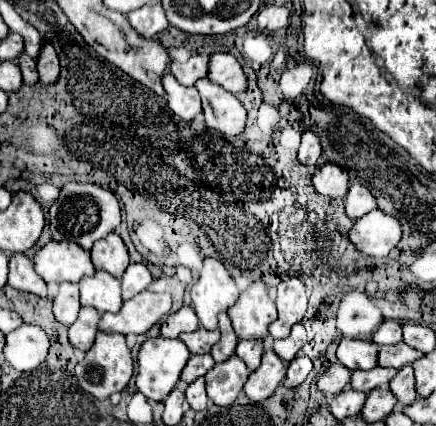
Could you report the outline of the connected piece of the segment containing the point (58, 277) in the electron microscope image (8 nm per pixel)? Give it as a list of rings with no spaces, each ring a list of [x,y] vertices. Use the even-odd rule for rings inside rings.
[[[50,240],[46,246],[42,246],[34,256],[34,268],[46,282],[58,282],[58,284],[60,282],[78,282],[82,276],[90,276],[94,272],[90,254],[84,248],[80,248],[78,244],[68,242],[68,240],[60,240],[60,242]]]

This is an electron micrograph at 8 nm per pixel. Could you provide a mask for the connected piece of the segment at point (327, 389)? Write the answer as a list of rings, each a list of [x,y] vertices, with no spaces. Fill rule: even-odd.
[[[340,362],[338,364],[332,364],[318,378],[318,390],[324,392],[326,396],[330,396],[330,394],[336,396],[336,394],[340,394],[350,384],[350,376],[352,376],[352,372],[346,366],[342,366]]]

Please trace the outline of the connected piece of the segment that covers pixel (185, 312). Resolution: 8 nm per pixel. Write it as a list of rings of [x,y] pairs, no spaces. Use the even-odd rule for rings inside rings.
[[[182,306],[178,312],[166,316],[160,324],[160,334],[164,338],[178,338],[182,332],[192,332],[198,330],[200,322],[198,316],[194,314],[192,306]]]

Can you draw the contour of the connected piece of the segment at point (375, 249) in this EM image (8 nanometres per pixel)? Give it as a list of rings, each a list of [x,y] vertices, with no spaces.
[[[372,210],[354,222],[348,236],[358,252],[382,258],[388,256],[388,252],[398,244],[402,230],[396,218],[380,210]]]

